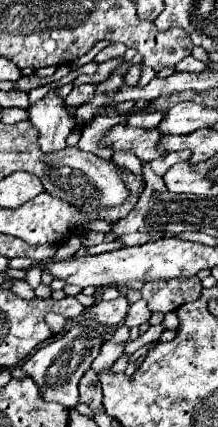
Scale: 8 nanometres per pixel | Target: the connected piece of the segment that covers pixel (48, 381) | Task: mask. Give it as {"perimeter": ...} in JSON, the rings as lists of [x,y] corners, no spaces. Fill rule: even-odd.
{"perimeter":[[[79,318],[75,324],[67,326],[67,330],[61,336],[57,336],[47,346],[39,348],[33,356],[29,356],[29,360],[23,362],[21,368],[39,386],[43,386],[43,390],[45,390],[43,400],[61,402],[65,408],[73,408],[79,404],[77,384],[79,384],[81,376],[91,368],[91,362],[97,358],[101,346],[103,346],[103,336],[93,328],[93,322]]]}

